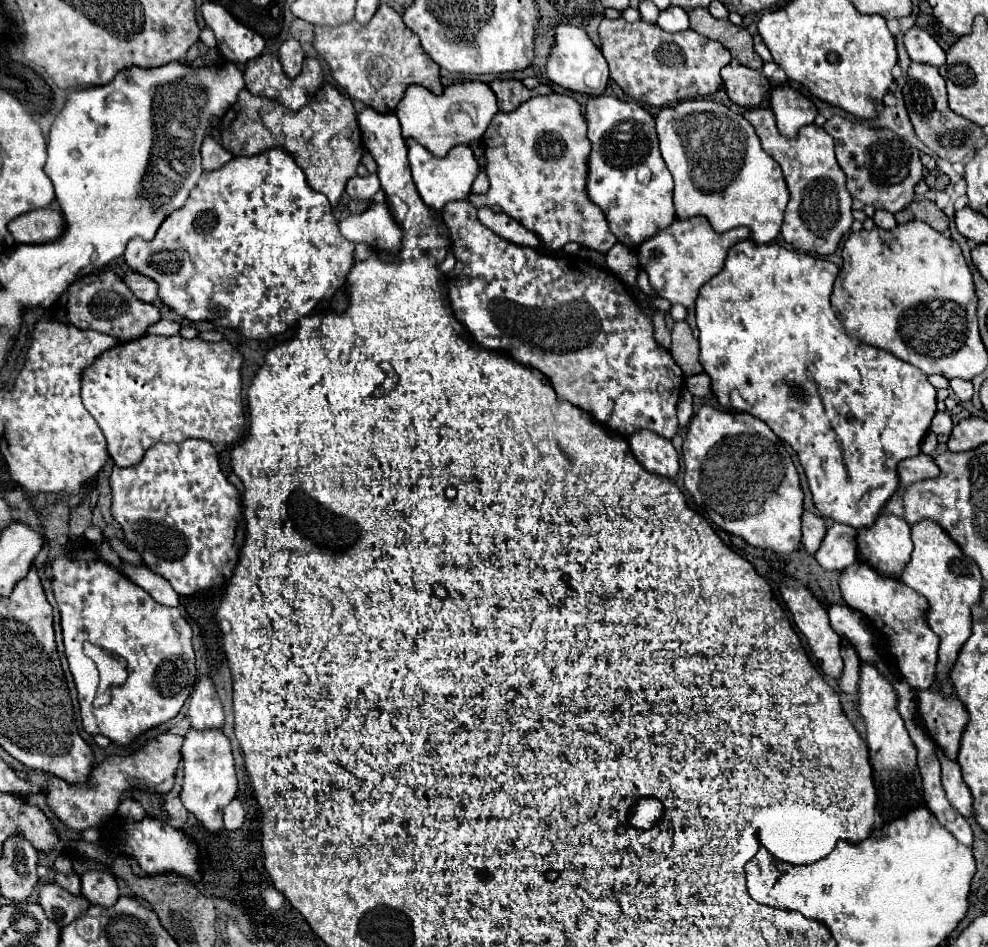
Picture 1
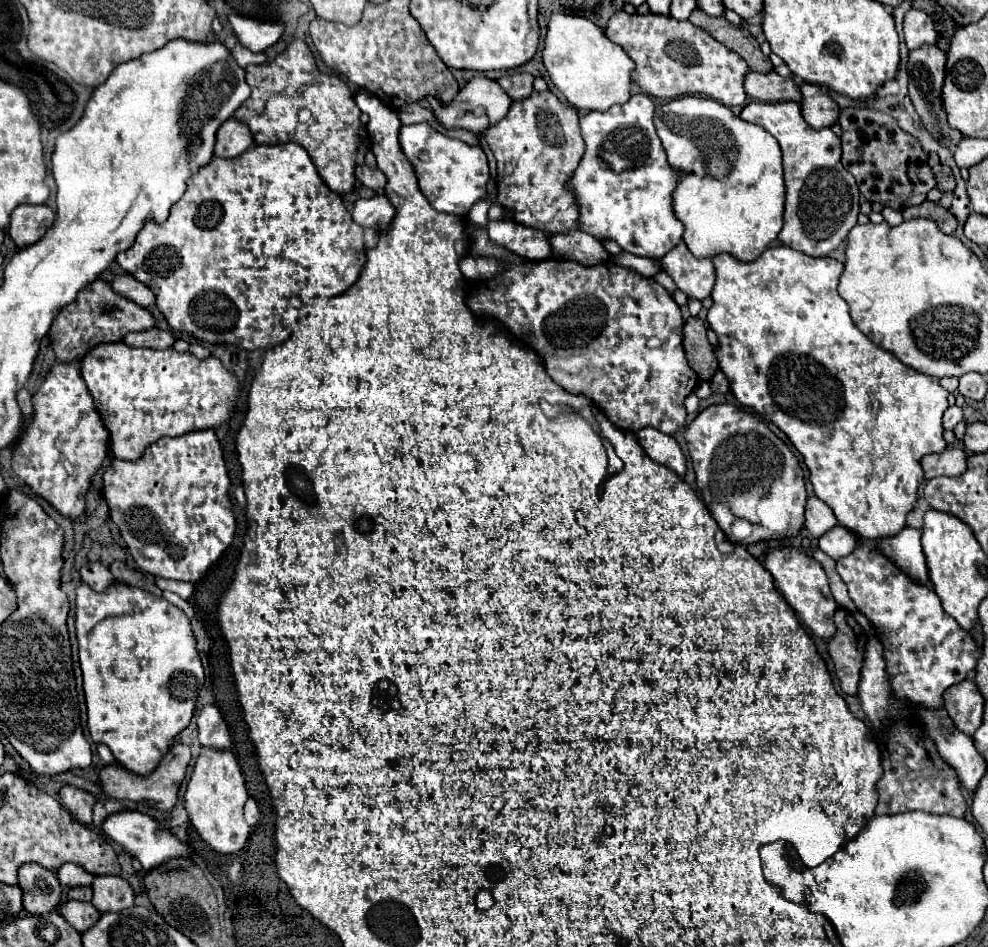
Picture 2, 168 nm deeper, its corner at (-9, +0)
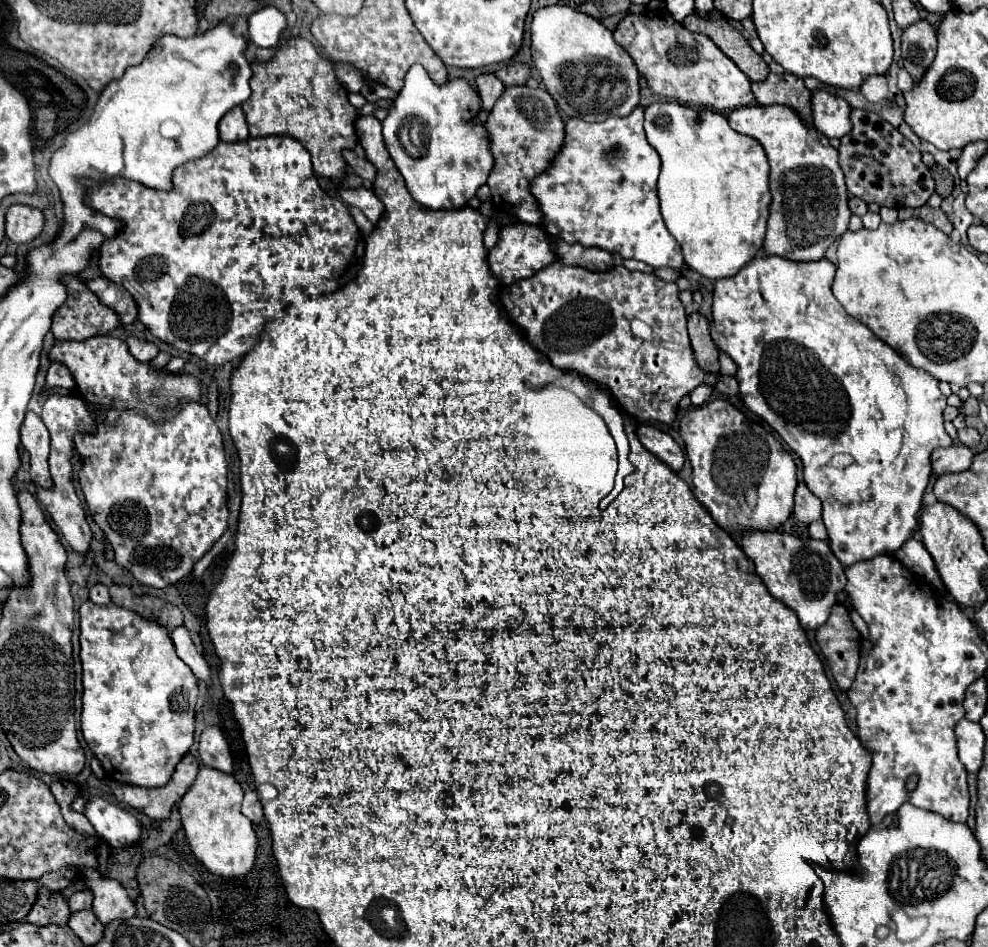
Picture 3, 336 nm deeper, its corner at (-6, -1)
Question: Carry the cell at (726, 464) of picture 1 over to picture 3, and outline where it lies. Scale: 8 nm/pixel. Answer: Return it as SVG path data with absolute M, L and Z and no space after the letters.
M715 399L701 407L689 409L681 419L679 435L685 441L685 451L693 467L693 495L721 529L729 525L743 527L751 533L777 531L793 515L793 495L797 487L797 467L793 457L769 431L765 431L759 423L753 423L729 401Z

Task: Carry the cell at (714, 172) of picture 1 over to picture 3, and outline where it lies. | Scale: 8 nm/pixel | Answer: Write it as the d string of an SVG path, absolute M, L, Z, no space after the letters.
M657 101L645 107L645 133L647 141L661 157L661 175L657 183L661 215L669 233L683 249L685 265L711 281L733 277L757 255L765 241L771 205L769 161L765 149L761 149L761 143L753 141L753 137L733 131L727 117L719 111L689 107L677 101Z

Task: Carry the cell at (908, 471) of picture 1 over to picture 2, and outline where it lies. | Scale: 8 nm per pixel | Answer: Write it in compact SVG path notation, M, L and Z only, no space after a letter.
M946 448L944 452L928 454L922 458L926 478L960 476L966 472L966 452L962 448Z

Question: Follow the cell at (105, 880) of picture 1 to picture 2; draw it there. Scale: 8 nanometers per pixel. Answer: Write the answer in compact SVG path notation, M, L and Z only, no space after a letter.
M96 876L92 890L94 890L92 904L102 914L104 912L120 912L120 910L134 906L134 890L120 876Z

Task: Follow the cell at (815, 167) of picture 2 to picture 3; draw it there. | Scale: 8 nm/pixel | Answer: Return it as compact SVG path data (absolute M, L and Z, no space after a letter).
M749 105L739 107L729 115L729 123L735 131L755 137L767 151L769 165L771 165L771 217L765 235L765 251L769 255L781 255L791 261L819 261L823 259L827 247L837 241L849 229L849 195L845 187L843 171L837 163L837 149L831 147L829 139L825 139L817 129L807 125L791 107L785 105Z

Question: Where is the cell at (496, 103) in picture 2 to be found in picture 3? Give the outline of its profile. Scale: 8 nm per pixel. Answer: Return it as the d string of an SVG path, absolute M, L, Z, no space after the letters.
M479 75L477 77L477 93L481 99L483 111L491 111L503 91L505 91L505 87L495 75Z

